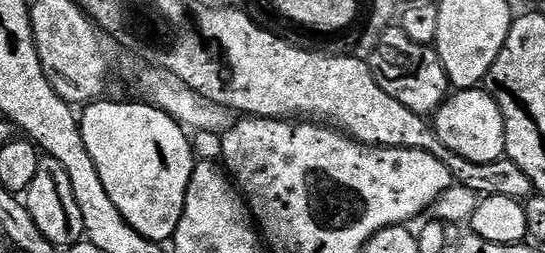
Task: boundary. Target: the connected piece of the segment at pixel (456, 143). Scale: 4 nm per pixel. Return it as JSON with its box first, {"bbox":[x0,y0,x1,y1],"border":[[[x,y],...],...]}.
{"bbox":[432,89,506,163],"border":[[[461,89],[442,103],[432,124],[439,141],[443,141],[451,153],[459,153],[459,157],[467,157],[467,161],[486,163],[505,154],[506,116],[485,89]]]}

